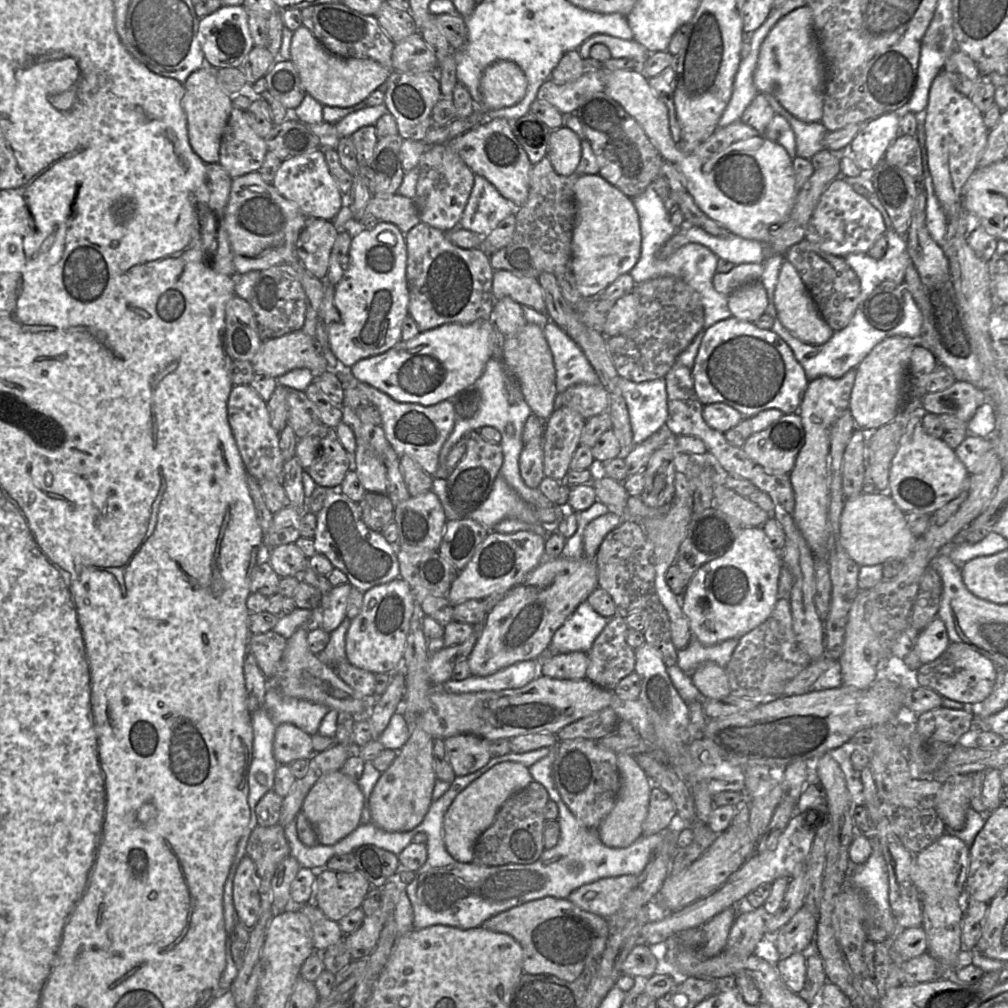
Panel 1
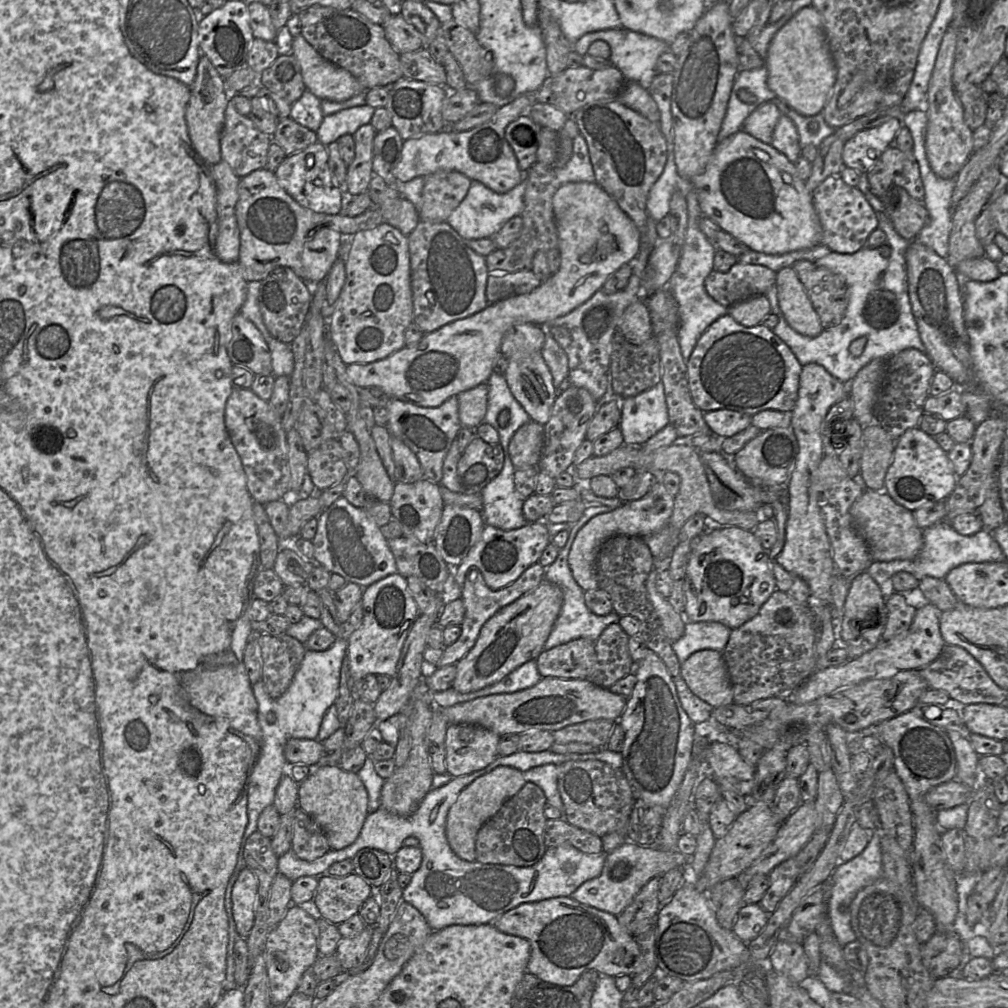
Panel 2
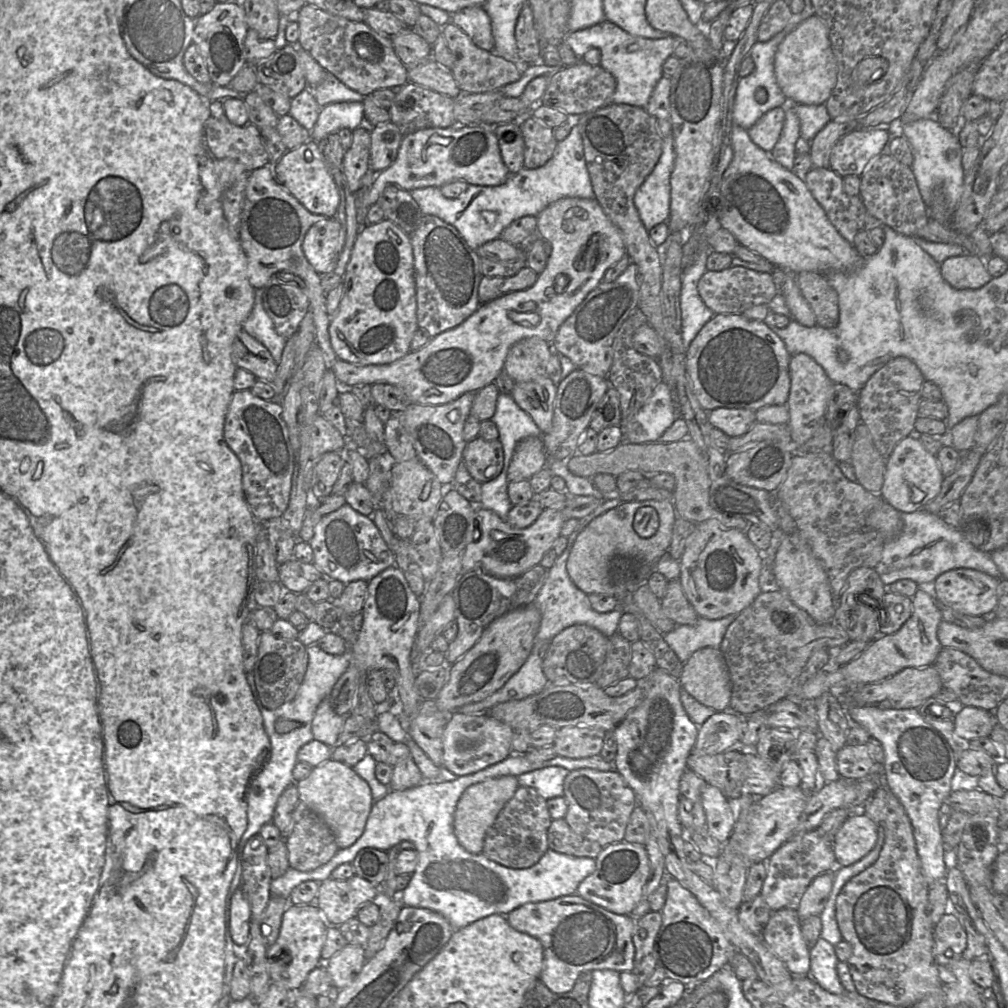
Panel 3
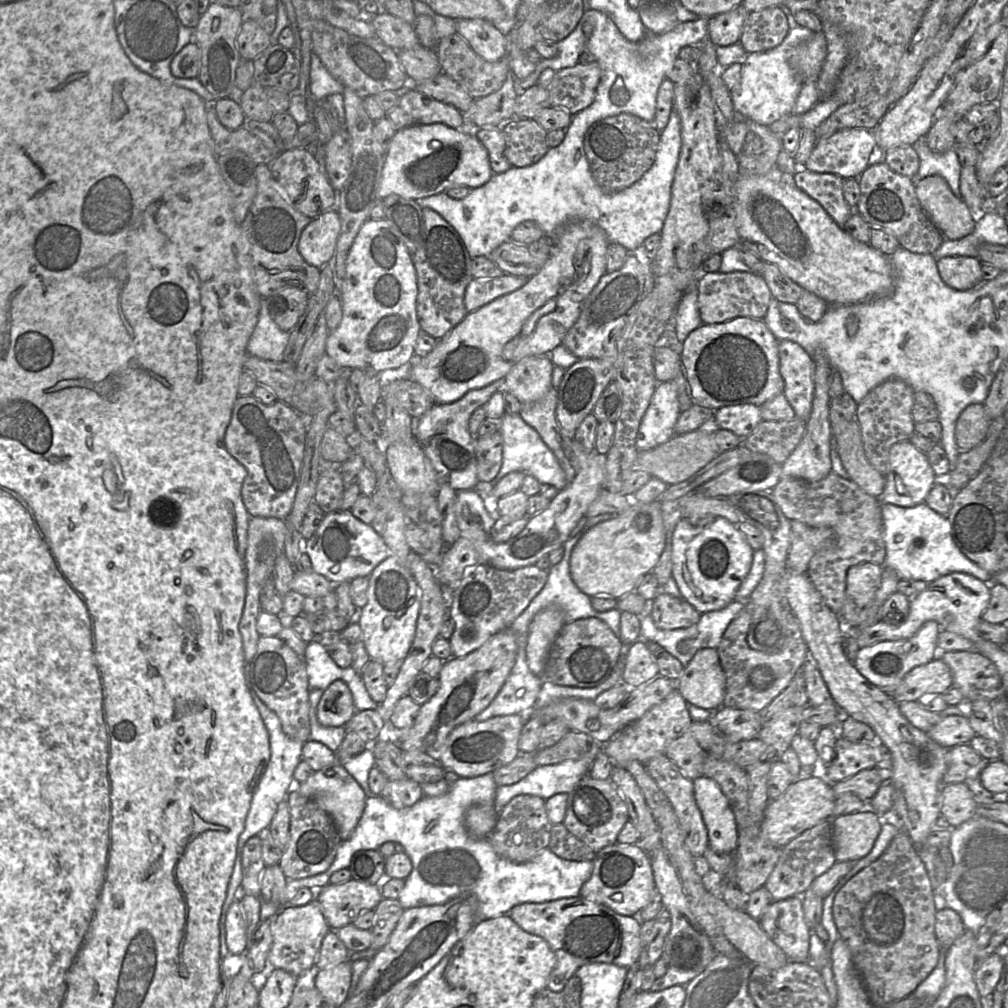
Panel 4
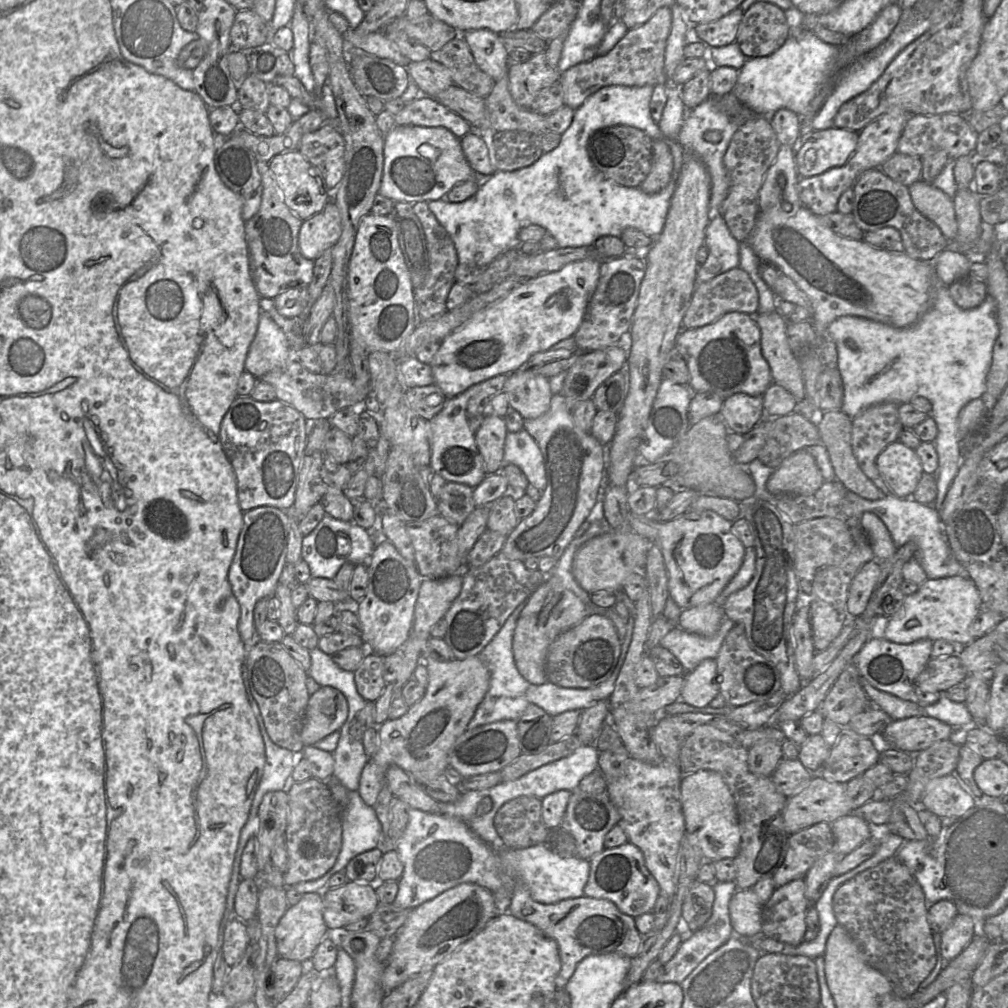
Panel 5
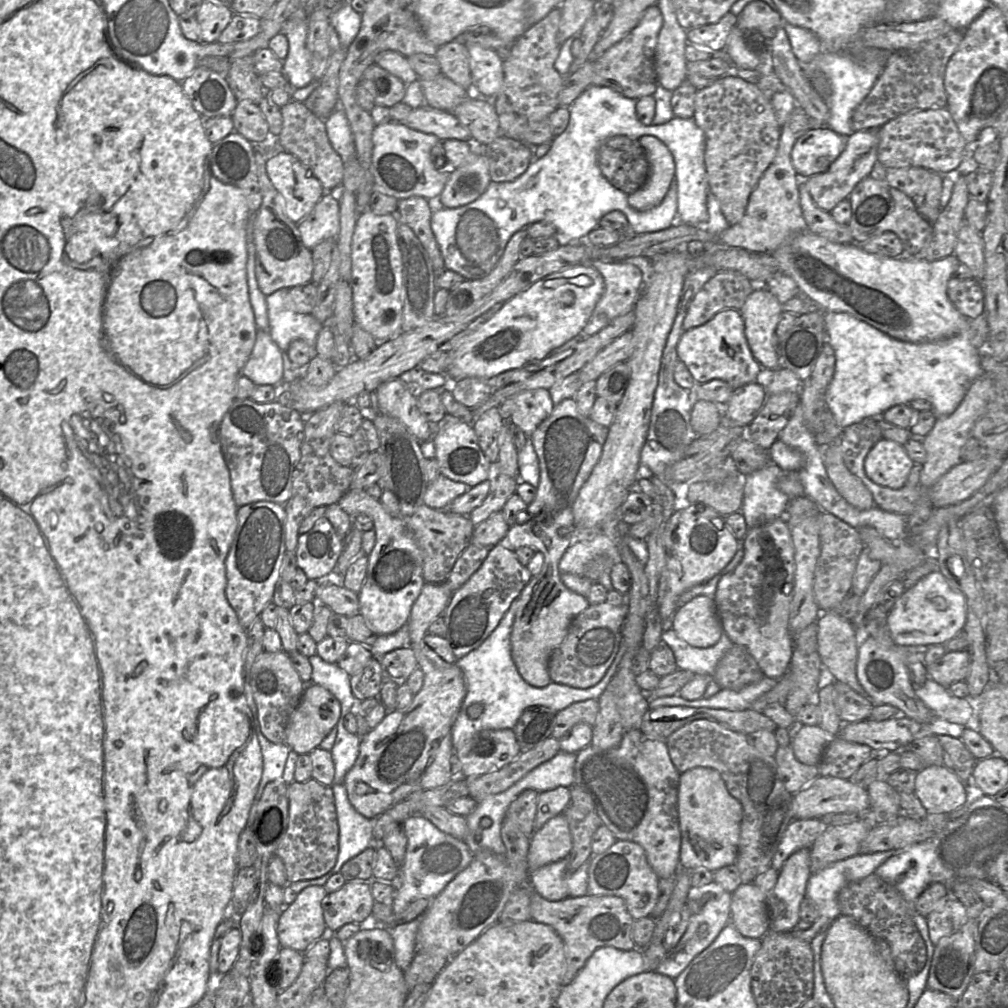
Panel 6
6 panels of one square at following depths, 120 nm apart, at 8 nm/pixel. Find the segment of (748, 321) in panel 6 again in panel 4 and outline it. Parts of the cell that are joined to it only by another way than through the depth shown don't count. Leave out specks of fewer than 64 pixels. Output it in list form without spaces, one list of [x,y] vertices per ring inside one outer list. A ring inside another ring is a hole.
[[[779,341],[779,370],[786,399],[796,417],[807,421],[814,396],[815,365],[812,357],[796,342]]]

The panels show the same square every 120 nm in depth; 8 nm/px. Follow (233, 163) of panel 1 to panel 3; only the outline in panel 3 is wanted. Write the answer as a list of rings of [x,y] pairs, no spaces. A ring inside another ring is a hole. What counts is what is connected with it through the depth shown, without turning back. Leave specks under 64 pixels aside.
[[[220,100],[209,104],[210,116],[205,122],[206,146],[214,159],[231,158],[243,164],[248,172],[271,164],[260,135],[260,129],[252,123],[233,125],[227,118]]]

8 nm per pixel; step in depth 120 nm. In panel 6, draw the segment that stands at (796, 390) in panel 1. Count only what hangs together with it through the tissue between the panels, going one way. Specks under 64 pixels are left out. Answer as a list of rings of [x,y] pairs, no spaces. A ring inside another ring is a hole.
[[[736,309],[722,310],[705,324],[683,331],[677,344],[677,355],[697,384],[717,379],[736,389],[756,382],[762,368],[753,357],[745,336],[743,317]]]

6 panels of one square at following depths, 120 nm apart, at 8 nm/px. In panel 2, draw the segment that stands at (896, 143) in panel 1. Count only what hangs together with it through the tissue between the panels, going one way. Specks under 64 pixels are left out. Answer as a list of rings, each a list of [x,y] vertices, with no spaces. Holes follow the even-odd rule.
[[[890,145],[865,174],[865,180],[869,191],[878,198],[889,187],[896,185],[904,188],[914,199],[924,199],[919,165],[912,150],[902,151],[895,145]]]

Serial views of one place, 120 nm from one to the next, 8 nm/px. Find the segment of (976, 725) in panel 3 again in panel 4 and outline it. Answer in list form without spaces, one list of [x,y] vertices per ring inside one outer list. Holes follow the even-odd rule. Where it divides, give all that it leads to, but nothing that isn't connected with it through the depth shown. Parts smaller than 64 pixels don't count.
[[[962,715],[943,717],[927,734],[936,743],[948,749],[969,744],[977,735],[969,719]]]

